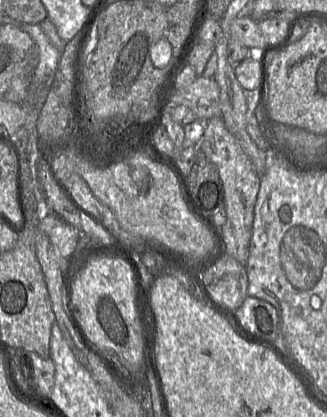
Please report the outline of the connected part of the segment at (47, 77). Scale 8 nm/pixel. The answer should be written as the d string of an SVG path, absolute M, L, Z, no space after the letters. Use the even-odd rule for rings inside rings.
M20 24L19 26L29 34L39 51L39 62L35 68L31 85L51 87L61 52L49 42L40 24Z

